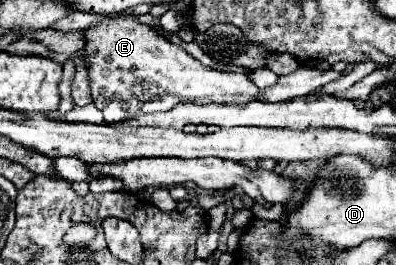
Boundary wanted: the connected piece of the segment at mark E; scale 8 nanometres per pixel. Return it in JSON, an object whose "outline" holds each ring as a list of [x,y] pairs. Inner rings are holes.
{"outline":[[[111,21],[111,25],[95,25],[95,29],[85,29],[87,39],[87,55],[89,55],[89,77],[91,77],[91,95],[95,105],[103,111],[107,123],[115,123],[121,119],[139,117],[141,113],[169,111],[177,103],[193,103],[193,105],[237,105],[245,107],[251,101],[257,101],[261,89],[245,75],[245,73],[229,73],[205,67],[195,57],[185,53],[181,47],[167,41],[163,35],[155,33],[149,25],[141,25],[137,21]]]}

